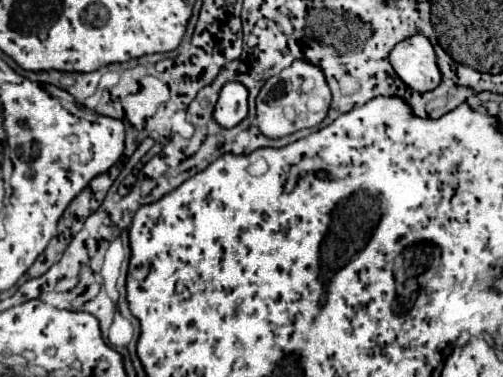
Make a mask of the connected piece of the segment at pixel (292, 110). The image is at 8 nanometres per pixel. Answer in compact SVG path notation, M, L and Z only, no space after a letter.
M297 59L287 69L267 79L261 87L257 97L257 123L263 135L279 139L299 129L319 125L327 117L329 103L331 91L323 71L305 59Z

